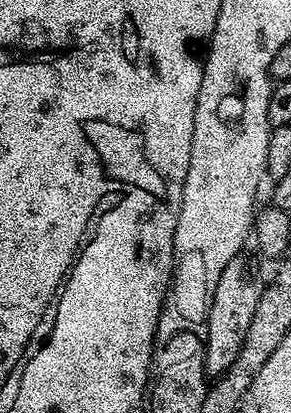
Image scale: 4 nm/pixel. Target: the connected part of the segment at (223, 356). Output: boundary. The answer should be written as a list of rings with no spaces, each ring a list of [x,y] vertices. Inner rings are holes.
[[[243,257],[235,258],[221,269],[221,277],[217,280],[217,289],[213,293],[213,301],[209,305],[209,313],[205,320],[207,335],[203,345],[203,370],[208,380],[214,381],[224,375],[237,361],[237,353],[241,353],[241,345],[245,345],[245,333],[249,333],[249,325],[253,325],[253,313],[257,313],[257,301],[261,301],[265,283],[255,276],[255,271]]]

